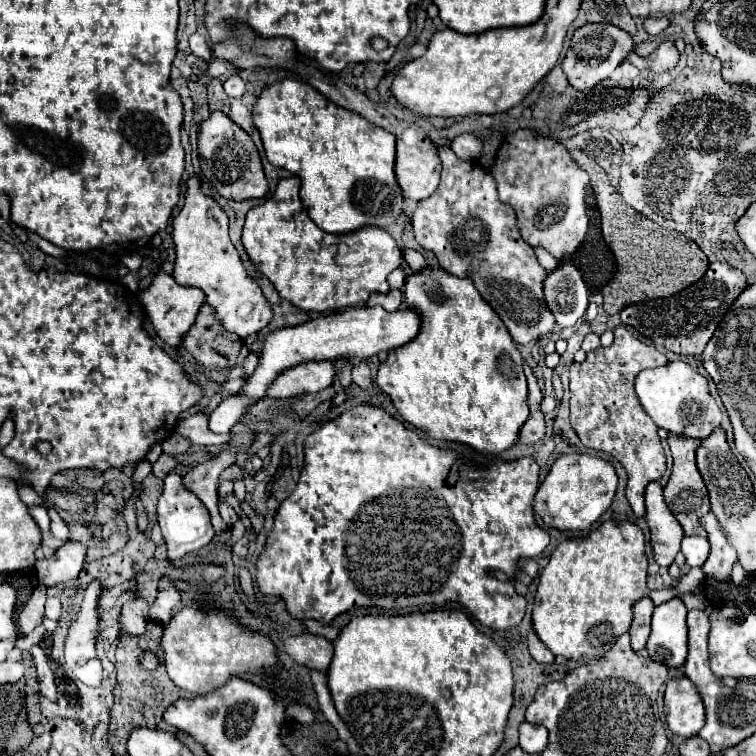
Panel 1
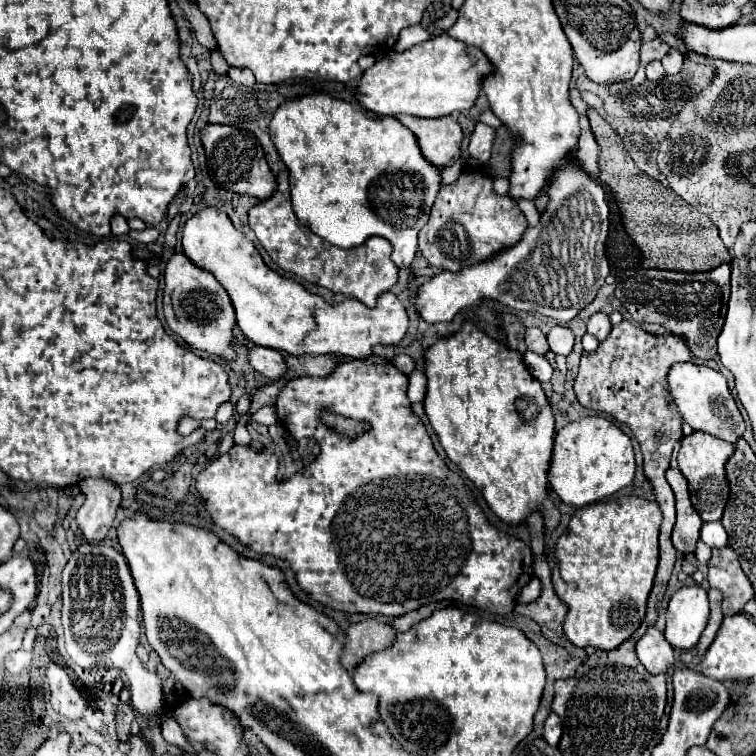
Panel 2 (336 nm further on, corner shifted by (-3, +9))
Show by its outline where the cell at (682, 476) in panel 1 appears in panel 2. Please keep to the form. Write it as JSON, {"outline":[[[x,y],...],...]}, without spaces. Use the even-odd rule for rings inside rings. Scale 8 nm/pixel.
{"outline":[[[695,431],[693,435],[683,437],[681,441],[677,463],[679,463],[681,473],[689,481],[689,493],[691,493],[693,507],[697,509],[703,521],[721,521],[723,517],[723,509],[729,501],[729,481],[725,477],[725,463],[733,451],[735,451],[733,443],[715,439],[713,435],[701,433],[701,431]]]}

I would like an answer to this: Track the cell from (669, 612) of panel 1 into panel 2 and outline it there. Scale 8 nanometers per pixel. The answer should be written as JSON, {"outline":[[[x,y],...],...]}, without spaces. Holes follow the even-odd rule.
{"outline":[[[701,585],[681,587],[667,607],[665,639],[679,651],[691,651],[709,621],[707,591]]]}

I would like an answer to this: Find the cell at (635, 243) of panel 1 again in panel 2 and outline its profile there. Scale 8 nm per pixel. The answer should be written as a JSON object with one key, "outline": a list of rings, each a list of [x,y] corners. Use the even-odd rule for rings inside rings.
{"outline":[[[589,109],[587,115],[591,121],[593,135],[601,147],[599,179],[611,187],[613,197],[619,203],[619,211],[623,215],[623,225],[643,251],[643,267],[671,271],[709,271],[723,263],[731,263],[731,255],[723,245],[719,231],[711,223],[711,219],[707,219],[703,213],[695,211],[691,205],[679,199],[675,191],[667,189],[657,179],[637,169],[621,137],[595,109]]]}

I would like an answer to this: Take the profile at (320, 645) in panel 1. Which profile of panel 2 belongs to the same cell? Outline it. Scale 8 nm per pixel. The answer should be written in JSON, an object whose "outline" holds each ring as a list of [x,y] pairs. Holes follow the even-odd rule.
{"outline":[[[365,619],[347,629],[349,647],[343,651],[341,663],[353,675],[355,667],[369,655],[389,649],[395,641],[397,631],[389,623],[381,623],[377,619]]]}

